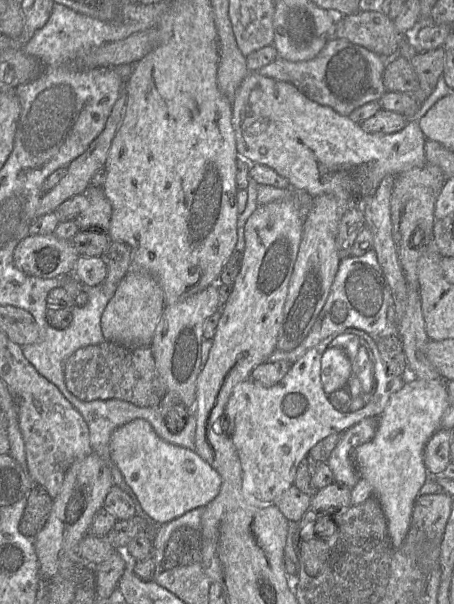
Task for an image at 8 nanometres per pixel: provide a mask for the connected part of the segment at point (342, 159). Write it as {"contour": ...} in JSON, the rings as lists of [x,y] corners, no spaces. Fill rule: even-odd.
{"contour":[[[250,71],[243,79],[231,106],[232,126],[239,156],[245,161],[272,168],[288,180],[290,187],[307,192],[312,197],[334,194],[340,198],[349,198],[353,203],[364,201],[374,195],[384,177],[396,176],[428,163],[425,155],[427,139],[419,122],[410,120],[404,129],[396,133],[369,133],[362,128],[361,123],[338,114],[331,107],[310,100],[293,84],[263,76],[258,72]]]}

